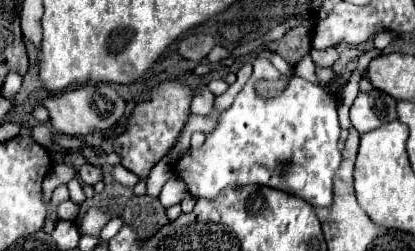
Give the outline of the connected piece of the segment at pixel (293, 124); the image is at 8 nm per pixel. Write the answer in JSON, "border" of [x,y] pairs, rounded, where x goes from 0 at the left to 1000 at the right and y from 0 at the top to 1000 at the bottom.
{"border":[[[619,231],[610,247],[610,303],[590,335],[590,351],[576,367],[566,406],[547,438],[513,430],[504,446],[508,470],[523,470],[523,502],[499,534],[484,590],[455,590],[422,653],[422,693],[446,717],[460,781],[518,797],[542,749],[552,741],[595,741],[595,733],[624,733],[648,741],[692,773],[706,773],[735,805],[745,805],[754,829],[793,829],[802,813],[802,709],[807,685],[827,637],[812,566],[822,534],[817,470],[812,470],[812,390],[798,367],[783,367],[778,343],[754,335],[735,311],[701,303],[687,359],[672,382],[634,390],[619,375],[614,335],[629,319],[667,327],[682,303],[672,279],[648,247],[648,231]]]}

